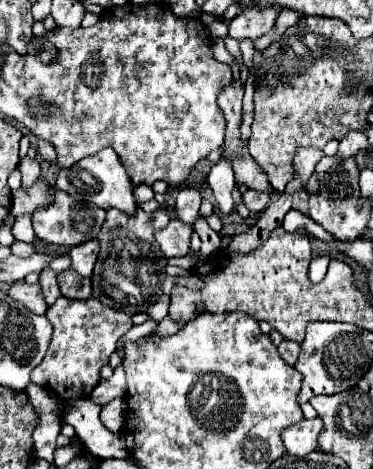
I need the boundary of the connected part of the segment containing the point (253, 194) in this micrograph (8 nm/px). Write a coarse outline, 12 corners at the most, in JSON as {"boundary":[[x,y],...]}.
{"boundary":[[254,189],[244,193],[244,205],[252,213],[268,207],[270,195]]}

